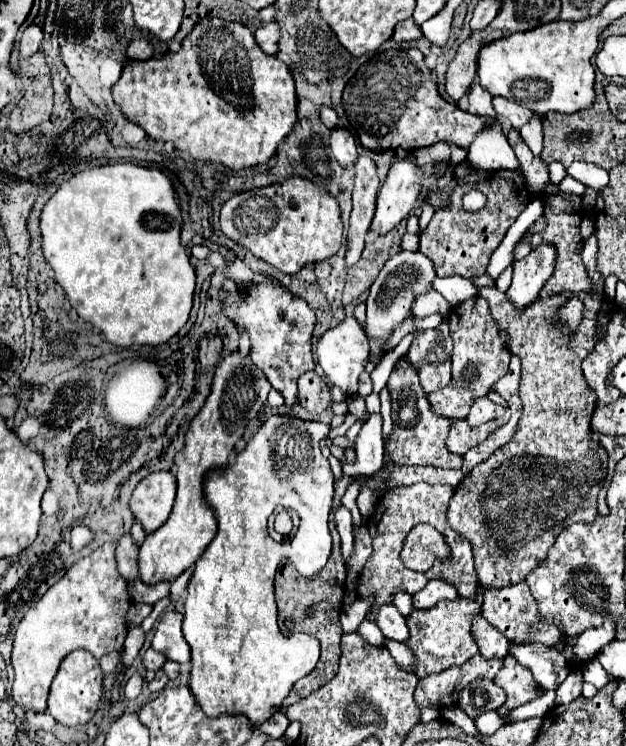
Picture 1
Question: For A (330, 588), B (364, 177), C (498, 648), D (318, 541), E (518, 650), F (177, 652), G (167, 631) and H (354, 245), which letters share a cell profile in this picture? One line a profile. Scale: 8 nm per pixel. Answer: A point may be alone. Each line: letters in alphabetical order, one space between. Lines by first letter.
A
B H
C
D
E
F G

